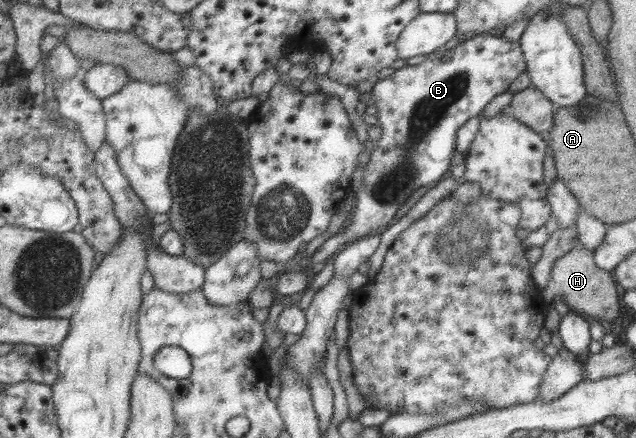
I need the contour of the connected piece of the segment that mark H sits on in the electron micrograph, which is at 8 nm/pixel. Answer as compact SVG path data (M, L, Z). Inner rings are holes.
M579 243L568 250L562 257L558 257L552 263L550 277L541 289L543 301L550 305L554 302L563 301L566 309L580 313L588 320L606 320L614 323L618 322L618 283L610 277L608 272L604 272L594 264L593 251L582 247Z

